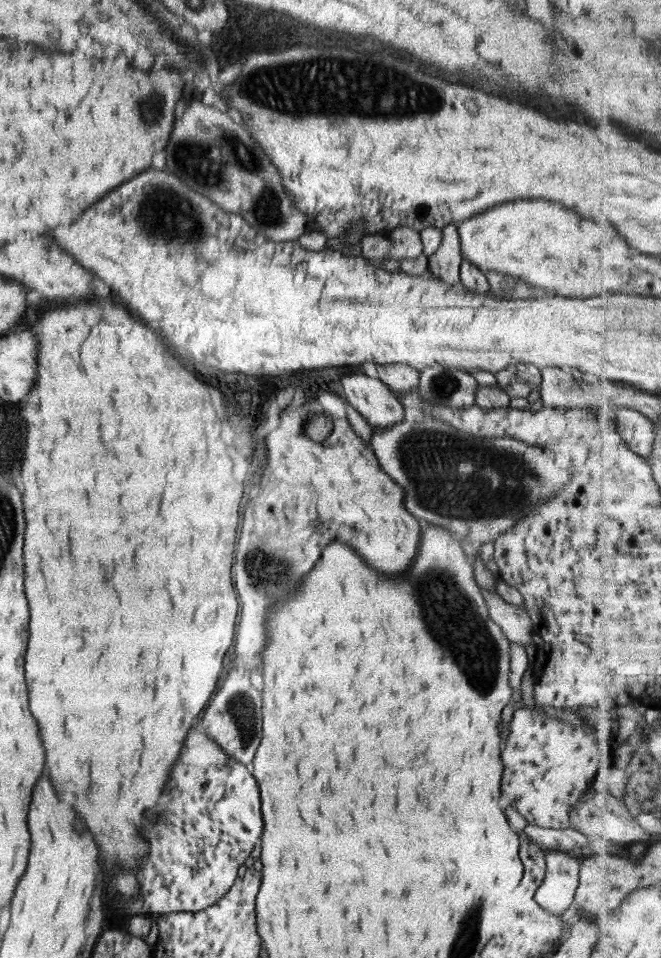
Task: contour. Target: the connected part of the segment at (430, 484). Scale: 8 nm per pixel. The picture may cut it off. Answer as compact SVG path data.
M416 416L410 422L402 419L385 429L373 429L370 446L376 454L381 469L388 472L404 489L406 510L417 519L424 518L432 526L444 527L458 541L478 543L479 546L496 540L502 533L514 528L520 520L522 506L534 506L536 502L548 502L556 490L568 480L572 470L570 461L563 460L553 450L528 445L512 438L480 440L473 434L454 430L452 426L432 417Z

